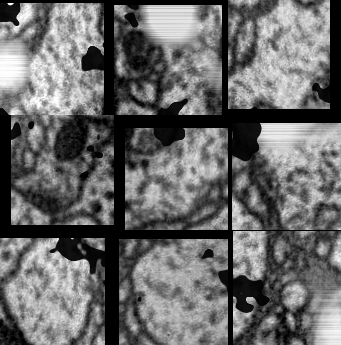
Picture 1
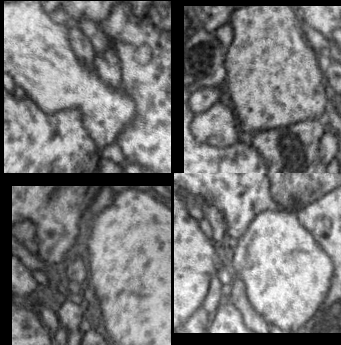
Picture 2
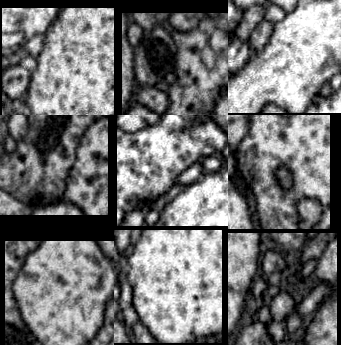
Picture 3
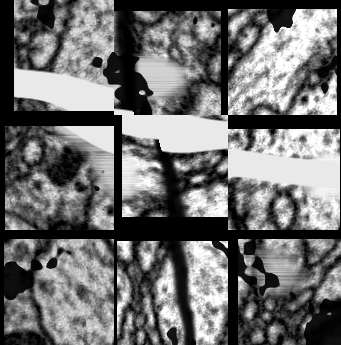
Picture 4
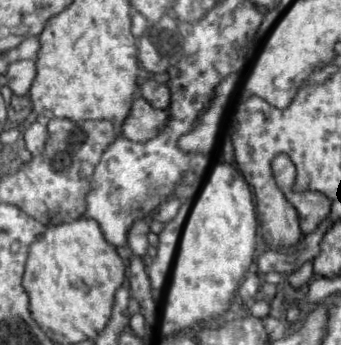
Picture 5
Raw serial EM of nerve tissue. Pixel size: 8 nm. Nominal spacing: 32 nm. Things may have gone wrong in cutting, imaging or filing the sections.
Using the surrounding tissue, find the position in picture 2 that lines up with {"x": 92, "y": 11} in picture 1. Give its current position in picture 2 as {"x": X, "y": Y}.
{"x": 242, "y": 20}

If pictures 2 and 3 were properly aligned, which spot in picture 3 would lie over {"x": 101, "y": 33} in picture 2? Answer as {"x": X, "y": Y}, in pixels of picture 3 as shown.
{"x": 239, "y": 26}

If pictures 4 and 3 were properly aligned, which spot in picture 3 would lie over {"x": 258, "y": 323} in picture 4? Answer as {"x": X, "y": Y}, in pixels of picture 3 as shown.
{"x": 266, "y": 301}

